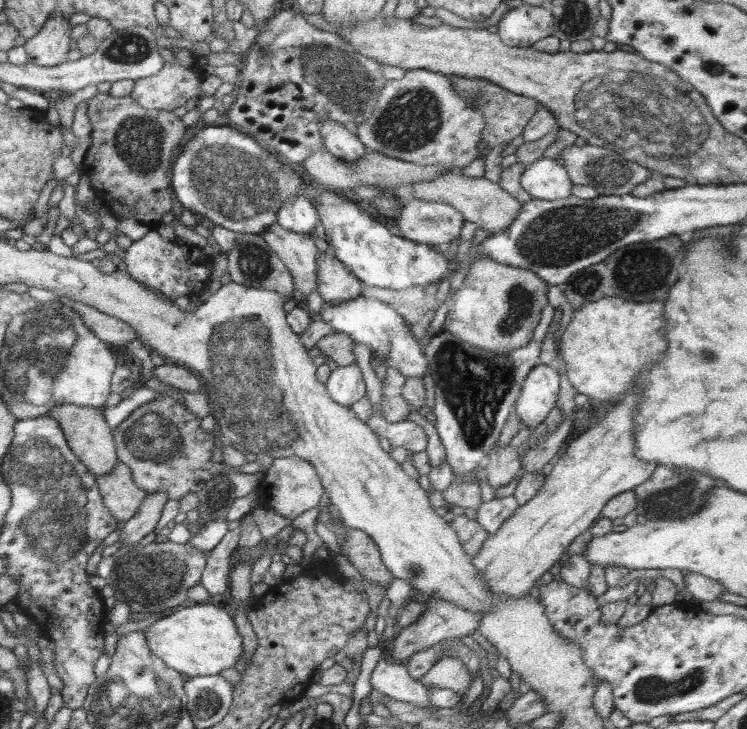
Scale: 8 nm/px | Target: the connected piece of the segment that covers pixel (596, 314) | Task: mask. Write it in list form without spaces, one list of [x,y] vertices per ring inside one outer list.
[[[605,297],[595,302],[588,302],[582,308],[573,310],[574,316],[561,336],[558,348],[564,356],[568,380],[580,394],[585,394],[596,403],[606,402],[618,394],[628,393],[638,384],[638,376],[648,370],[652,364],[664,358],[668,343],[664,339],[666,320],[664,304],[648,302],[632,304],[618,297]]]

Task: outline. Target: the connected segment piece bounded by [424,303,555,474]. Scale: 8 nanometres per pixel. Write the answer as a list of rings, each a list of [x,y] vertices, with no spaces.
[[[548,303],[530,342],[526,346],[510,349],[508,353],[478,348],[444,328],[428,342],[424,352],[434,377],[434,426],[446,451],[445,462],[450,464],[454,474],[472,473],[476,466],[486,462],[486,454],[496,444],[514,409],[524,379],[540,363],[542,340],[552,322],[554,310],[555,307]]]

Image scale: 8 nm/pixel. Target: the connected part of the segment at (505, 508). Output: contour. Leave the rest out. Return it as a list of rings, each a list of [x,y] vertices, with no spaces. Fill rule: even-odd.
[[[514,495],[504,498],[494,498],[487,502],[482,502],[477,510],[476,522],[479,522],[488,534],[498,532],[504,520],[510,518],[518,508],[518,503]]]

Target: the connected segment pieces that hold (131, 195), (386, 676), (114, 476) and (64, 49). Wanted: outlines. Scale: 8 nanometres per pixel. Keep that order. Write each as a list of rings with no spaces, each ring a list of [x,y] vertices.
[[[100,92],[88,102],[87,115],[92,125],[92,145],[79,170],[90,179],[96,197],[103,200],[105,208],[115,214],[119,222],[129,217],[147,226],[154,227],[160,224],[161,217],[171,212],[172,200],[175,198],[170,172],[173,170],[174,158],[178,154],[176,148],[180,147],[186,130],[182,118],[172,111],[142,108],[131,96],[114,98],[109,93]]]
[[[384,653],[372,672],[370,683],[372,688],[390,699],[408,702],[422,709],[436,708],[431,702],[429,689],[409,676],[406,665],[394,663],[392,658]]]
[[[118,462],[108,476],[96,476],[96,483],[104,504],[120,525],[138,512],[148,494],[134,483],[130,468],[123,462]]]
[[[54,12],[40,32],[25,40],[28,60],[40,66],[56,66],[67,60],[71,26],[60,12]]]

